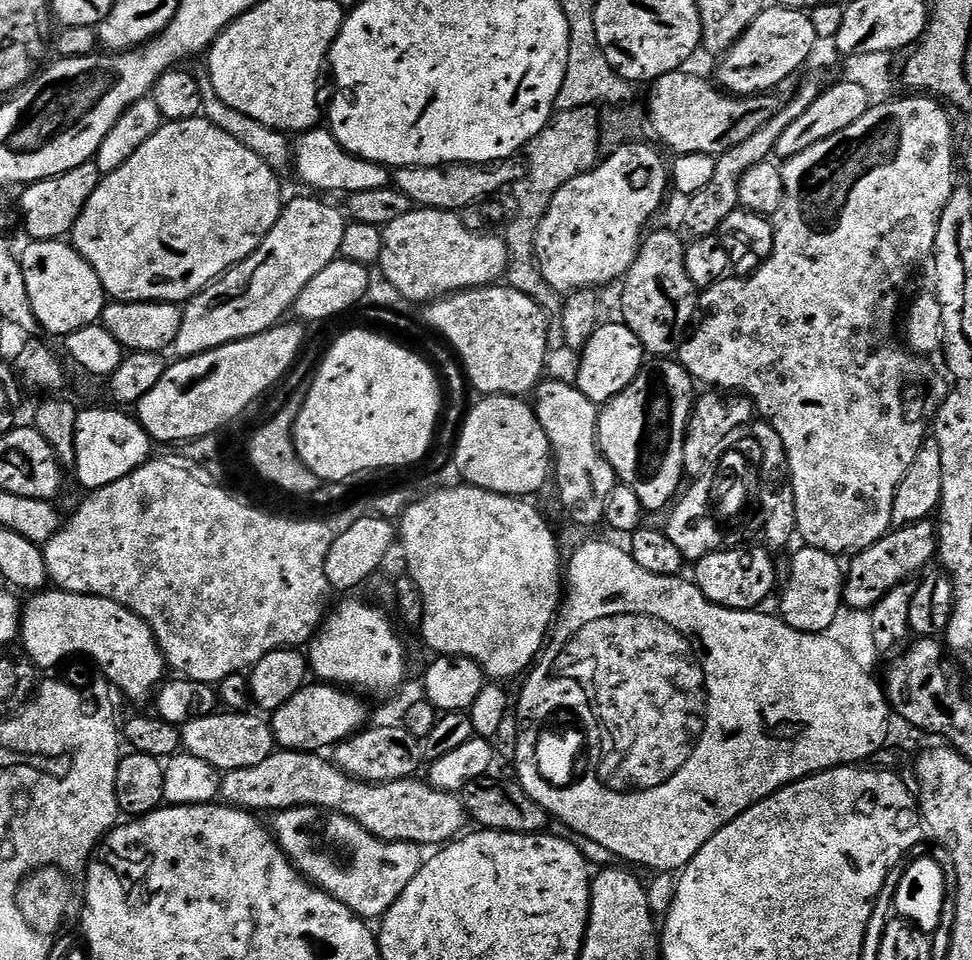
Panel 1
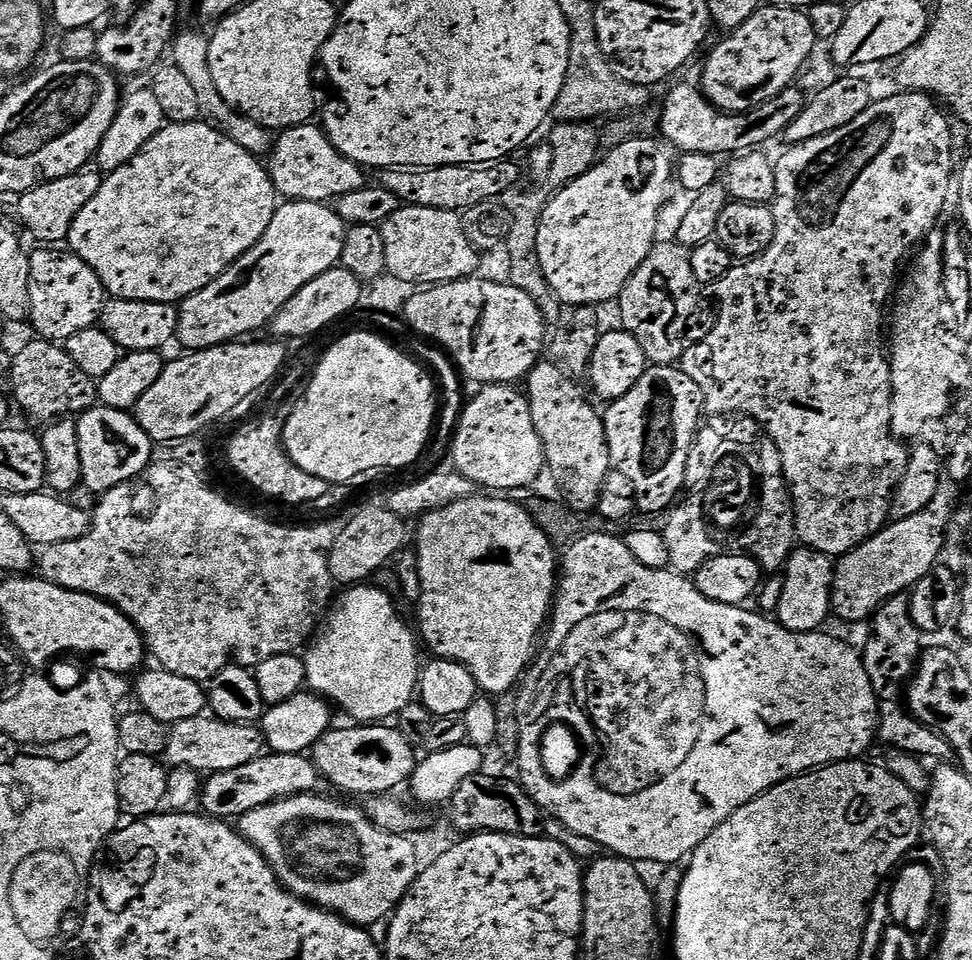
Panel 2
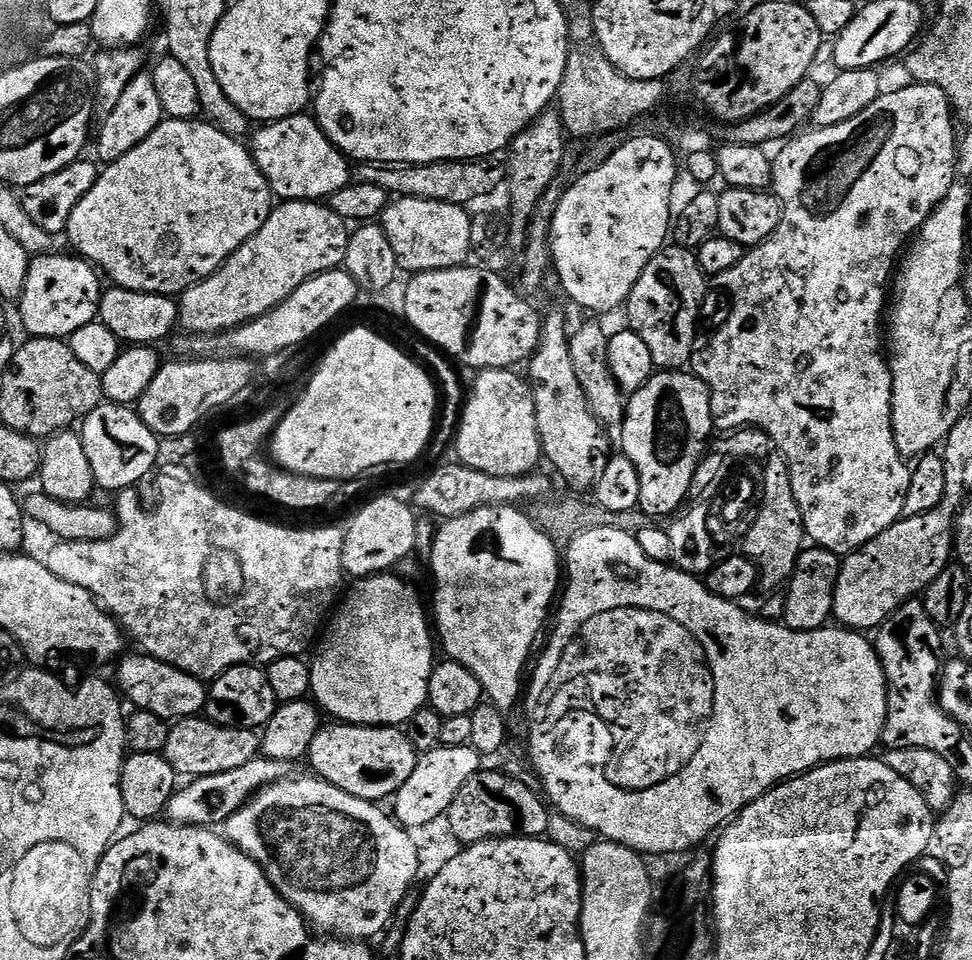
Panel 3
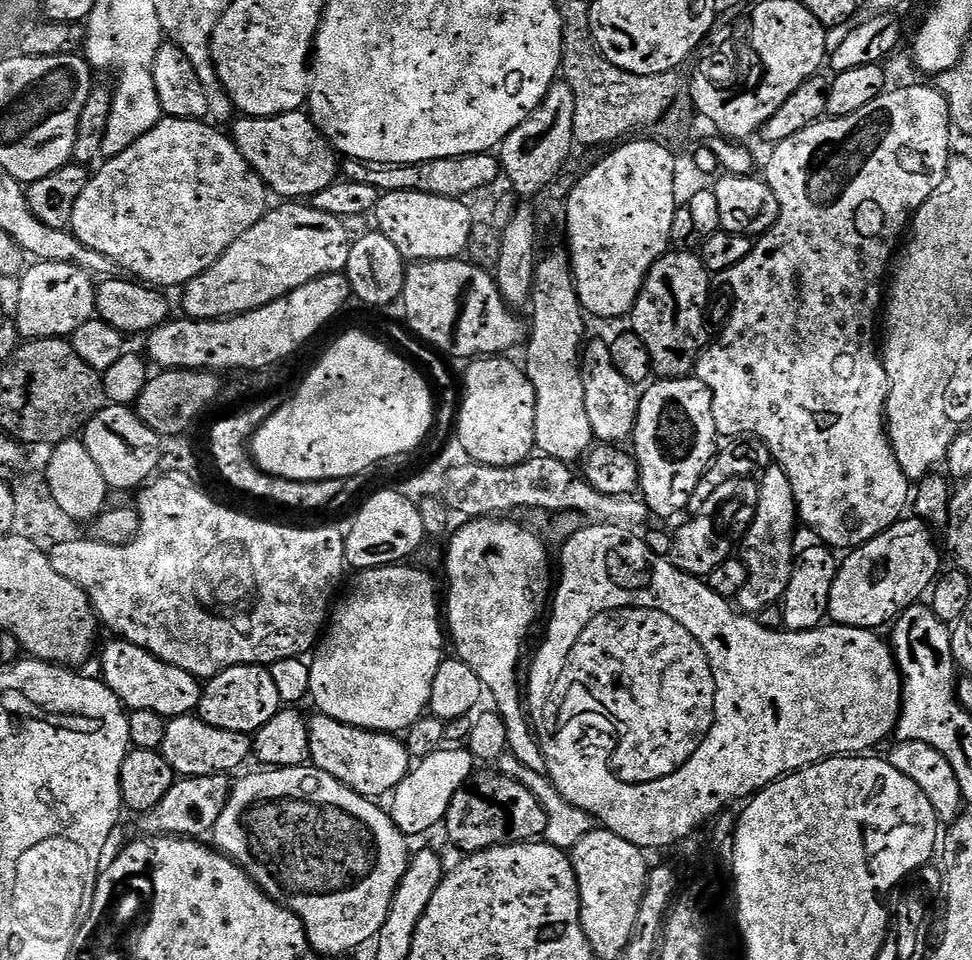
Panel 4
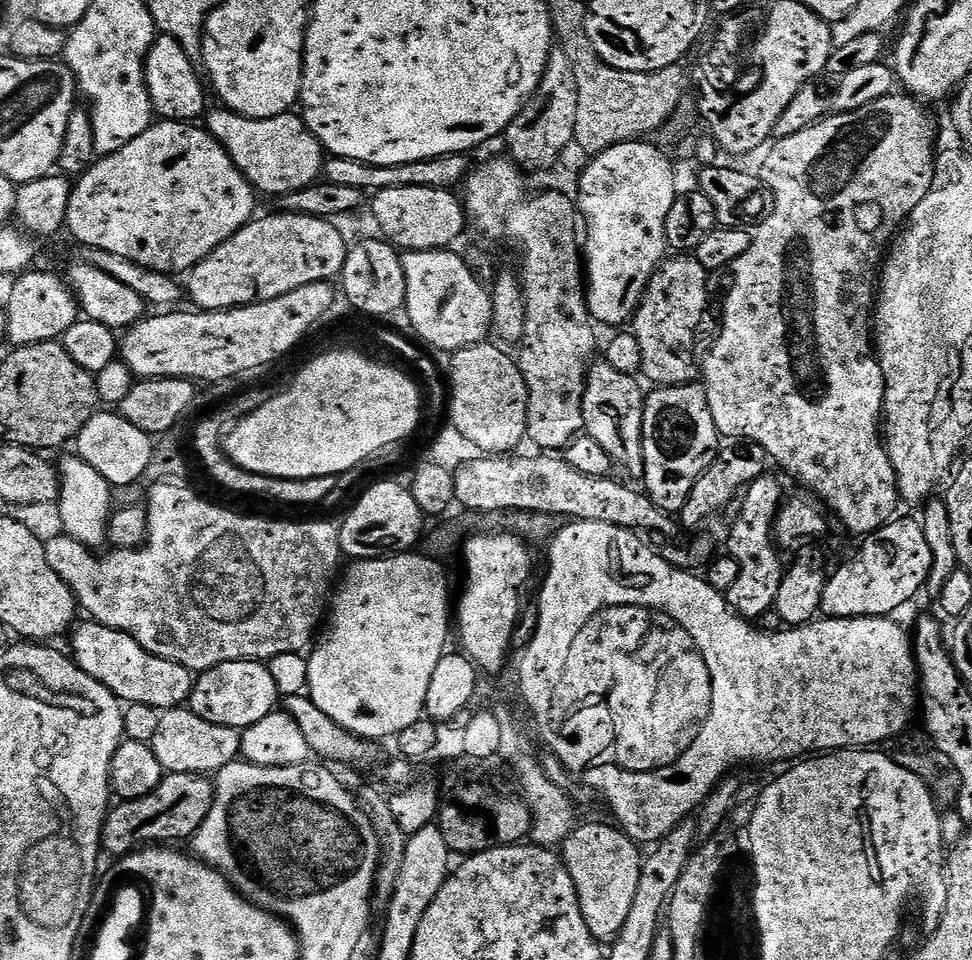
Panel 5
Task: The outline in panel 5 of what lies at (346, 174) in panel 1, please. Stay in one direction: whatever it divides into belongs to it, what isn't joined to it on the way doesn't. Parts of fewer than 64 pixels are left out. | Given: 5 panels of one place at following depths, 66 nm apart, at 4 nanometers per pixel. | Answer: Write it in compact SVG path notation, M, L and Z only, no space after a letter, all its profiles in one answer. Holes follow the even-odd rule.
M216 106L206 116L206 131L230 154L234 166L252 183L257 193L273 198L309 188L321 179L326 153L318 138L304 125L304 117L284 112L274 118L255 120L230 108Z

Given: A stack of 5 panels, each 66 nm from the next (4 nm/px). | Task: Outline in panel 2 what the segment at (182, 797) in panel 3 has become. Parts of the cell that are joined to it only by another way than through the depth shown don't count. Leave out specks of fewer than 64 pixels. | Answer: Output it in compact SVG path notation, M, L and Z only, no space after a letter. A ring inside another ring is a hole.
M272 752L246 766L238 766L238 770L211 773L202 789L203 811L213 818L239 818L275 800L315 793L320 783L321 774L307 755Z

